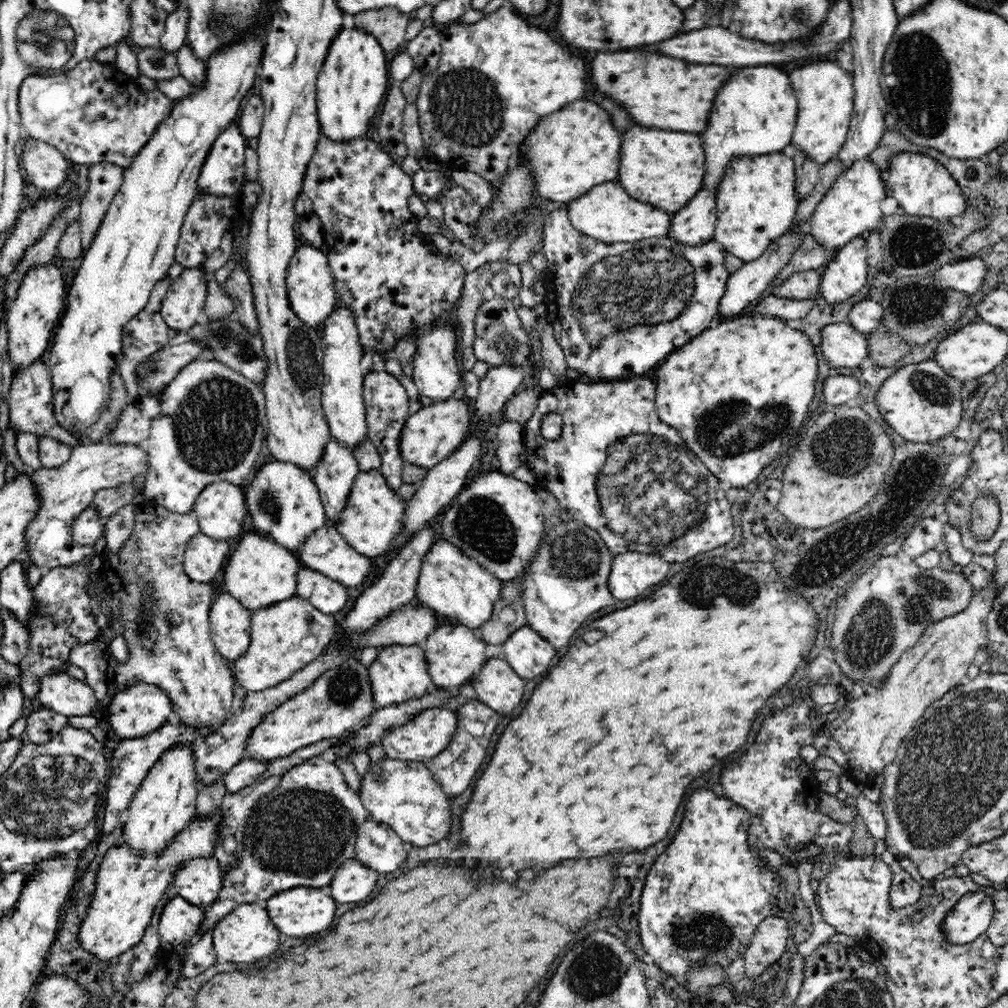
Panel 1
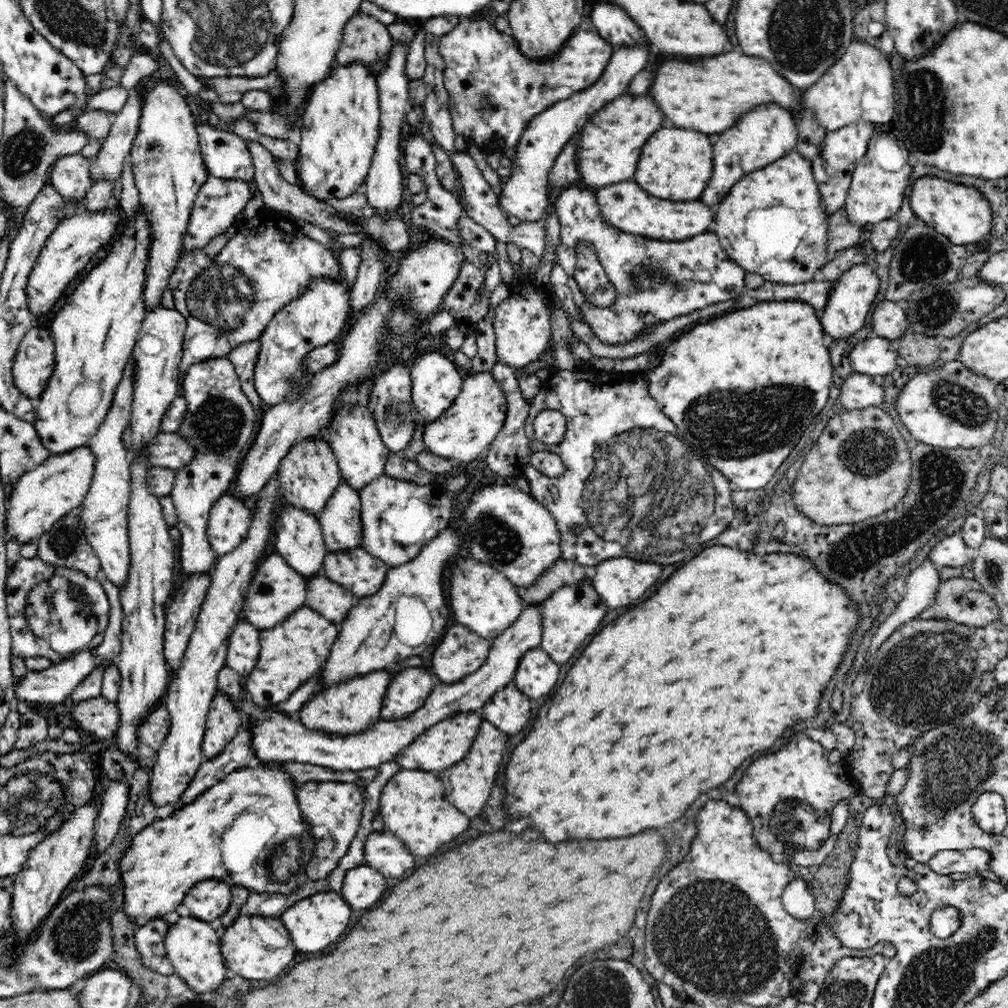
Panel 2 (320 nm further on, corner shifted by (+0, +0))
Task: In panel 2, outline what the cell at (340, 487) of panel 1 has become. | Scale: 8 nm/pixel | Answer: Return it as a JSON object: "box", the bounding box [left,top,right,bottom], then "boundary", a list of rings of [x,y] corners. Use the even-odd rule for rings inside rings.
{"box":[317,479,361,552],"boundary":[[[343,479],[317,516],[327,552],[361,546],[361,498],[359,491]]]}

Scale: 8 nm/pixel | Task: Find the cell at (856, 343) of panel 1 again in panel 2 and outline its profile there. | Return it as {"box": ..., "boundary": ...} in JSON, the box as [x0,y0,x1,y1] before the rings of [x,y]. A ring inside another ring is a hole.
{"box":[847,334,898,379],"boundary":[[[873,334],[847,350],[856,373],[869,374],[882,379],[894,372],[898,364],[898,353],[895,344],[887,338]]]}

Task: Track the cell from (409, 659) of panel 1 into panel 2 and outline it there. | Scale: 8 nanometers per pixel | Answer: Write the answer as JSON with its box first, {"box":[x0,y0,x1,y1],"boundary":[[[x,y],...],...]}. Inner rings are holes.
{"box":[381,668,437,720],"boundary":[[[408,668],[392,672],[381,708],[382,719],[400,720],[426,703],[437,679],[426,668]]]}

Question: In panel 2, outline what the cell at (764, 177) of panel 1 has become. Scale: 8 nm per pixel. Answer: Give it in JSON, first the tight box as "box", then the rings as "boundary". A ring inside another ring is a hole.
{"box":[716,151,834,284],"boundary":[[[797,151],[784,156],[782,160],[776,160],[768,164],[764,170],[758,170],[740,180],[728,198],[724,198],[716,208],[716,228],[722,248],[734,262],[737,262],[747,272],[756,273],[766,281],[778,284],[800,284],[818,279],[820,268],[830,262],[834,254],[828,253],[828,219],[821,210],[819,189],[813,175],[811,160],[802,157]]]}

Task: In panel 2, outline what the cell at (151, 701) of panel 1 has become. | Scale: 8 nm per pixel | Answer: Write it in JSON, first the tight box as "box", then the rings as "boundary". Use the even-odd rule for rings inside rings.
{"box":[135,703,170,751],"boundary":[[[162,703],[158,704],[135,730],[135,740],[158,751],[162,748],[163,741],[170,730],[170,720],[170,713],[166,711],[165,706]]]}

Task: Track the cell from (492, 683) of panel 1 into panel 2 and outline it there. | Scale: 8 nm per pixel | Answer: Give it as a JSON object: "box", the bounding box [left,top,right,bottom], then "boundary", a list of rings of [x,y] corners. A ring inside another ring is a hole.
{"box":[481,681,530,735],"boundary":[[[513,681],[495,692],[483,706],[481,716],[507,735],[518,734],[530,722],[530,704],[530,698]]]}

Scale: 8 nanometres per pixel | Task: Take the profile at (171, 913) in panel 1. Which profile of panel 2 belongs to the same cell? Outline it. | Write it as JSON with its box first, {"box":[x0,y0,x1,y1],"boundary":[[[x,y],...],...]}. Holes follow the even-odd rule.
{"box":[165,917,226,992],"boundary":[[[180,917],[167,926],[165,947],[175,973],[185,980],[194,992],[214,992],[226,980],[226,965],[220,948],[221,932],[213,922],[198,920],[196,917]]]}

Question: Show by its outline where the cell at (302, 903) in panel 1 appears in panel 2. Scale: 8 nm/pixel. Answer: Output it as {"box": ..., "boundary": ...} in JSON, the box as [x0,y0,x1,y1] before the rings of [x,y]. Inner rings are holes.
{"box":[279,892,350,952],"boundary":[[[318,892],[314,896],[303,897],[302,900],[295,901],[279,918],[292,936],[298,950],[322,952],[348,930],[350,906],[346,904],[341,893]]]}

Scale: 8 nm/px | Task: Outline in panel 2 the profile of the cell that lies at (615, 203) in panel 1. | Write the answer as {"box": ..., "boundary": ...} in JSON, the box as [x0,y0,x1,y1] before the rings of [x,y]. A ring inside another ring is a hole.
{"box":[595,181,715,241],"boundary":[[[633,181],[612,184],[595,190],[600,216],[604,223],[615,228],[624,235],[640,235],[664,241],[682,241],[698,233],[708,231],[712,220],[715,221],[712,208],[696,202],[670,202],[670,200],[654,200]]]}

